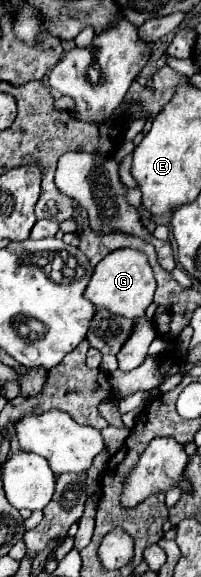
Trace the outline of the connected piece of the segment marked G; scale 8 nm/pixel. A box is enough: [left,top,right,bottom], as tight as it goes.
[84,248,156,318]

